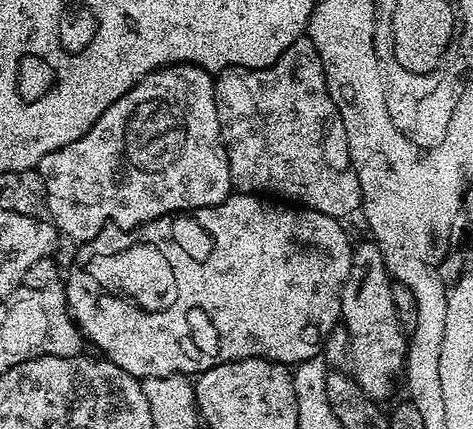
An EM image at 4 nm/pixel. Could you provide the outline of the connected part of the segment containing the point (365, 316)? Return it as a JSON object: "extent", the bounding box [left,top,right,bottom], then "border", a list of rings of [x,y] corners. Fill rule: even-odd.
{"extent":[341,242,408,402],"border":[[[374,242],[354,245],[349,266],[349,278],[345,278],[345,286],[341,294],[342,327],[346,328],[348,338],[351,339],[354,349],[351,375],[365,390],[365,394],[376,402],[383,399],[395,388],[395,379],[404,375],[407,367],[408,333],[404,332],[401,322],[398,321],[397,308],[394,305],[391,285],[393,281],[383,261],[383,249]]]}

